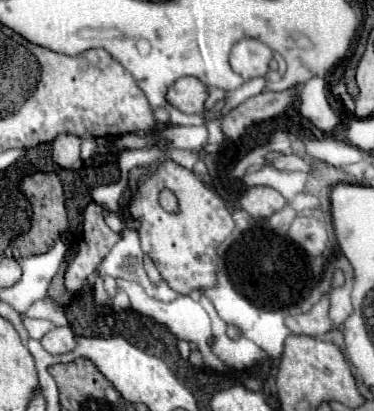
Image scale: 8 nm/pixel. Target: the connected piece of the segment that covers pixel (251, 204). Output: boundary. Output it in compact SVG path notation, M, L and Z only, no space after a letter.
M251 187L251 189L247 189L239 203L255 219L271 217L273 213L281 211L287 205L283 195L277 193L275 189L269 189L269 187Z

